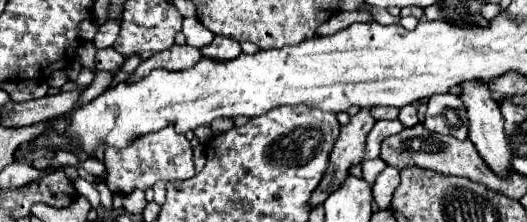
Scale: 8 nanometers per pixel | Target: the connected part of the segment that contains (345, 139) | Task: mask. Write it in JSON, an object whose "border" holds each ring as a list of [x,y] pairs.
{"border":[[[363,108],[355,116],[351,116],[347,126],[341,126],[341,134],[329,156],[329,168],[325,170],[325,176],[317,190],[311,194],[311,206],[323,204],[329,198],[329,194],[341,188],[345,178],[349,178],[349,168],[363,162],[365,140],[375,122],[377,120],[371,116],[371,112]]]}

